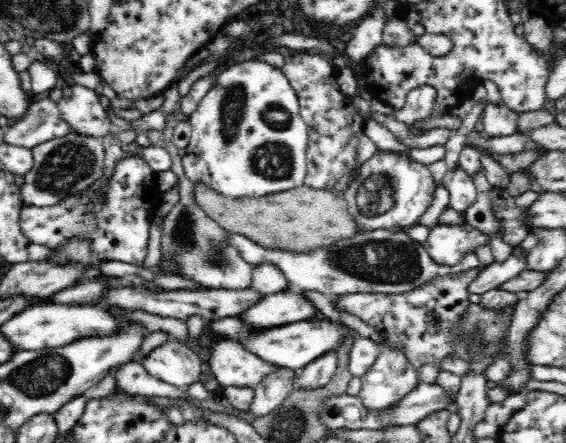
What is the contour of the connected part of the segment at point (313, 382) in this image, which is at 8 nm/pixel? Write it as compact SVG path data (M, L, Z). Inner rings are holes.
M337 350L326 351L324 355L318 359L314 359L304 366L296 374L297 388L316 389L316 387L324 387L326 383L330 383L330 379L334 377L337 367Z

